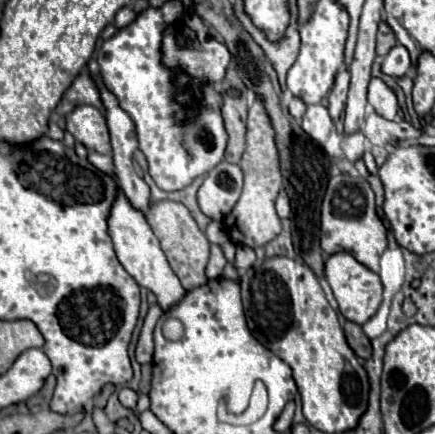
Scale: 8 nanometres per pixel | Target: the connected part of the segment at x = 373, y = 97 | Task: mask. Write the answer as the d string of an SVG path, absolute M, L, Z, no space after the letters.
M371 78L369 80L367 100L381 116L385 116L389 120L395 118L395 114L397 114L397 98L381 78Z

